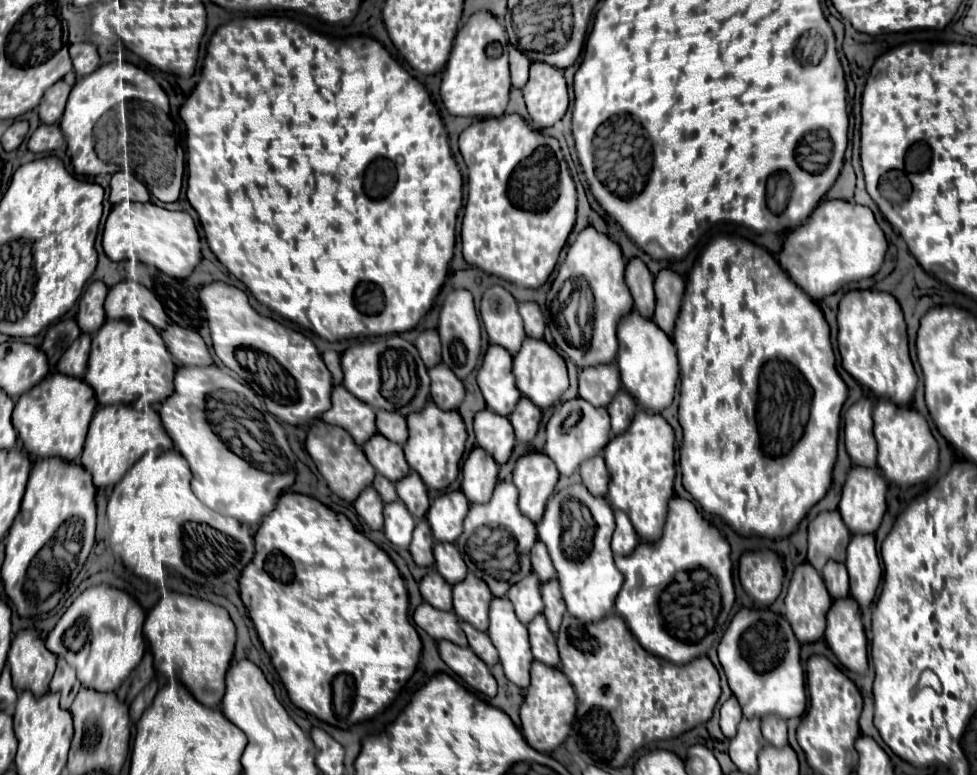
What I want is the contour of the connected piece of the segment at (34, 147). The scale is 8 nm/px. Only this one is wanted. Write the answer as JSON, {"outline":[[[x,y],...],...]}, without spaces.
{"outline":[[[41,123],[35,129],[35,133],[29,137],[27,147],[33,153],[43,153],[43,151],[59,149],[63,143],[65,143],[65,139],[63,139],[63,133],[61,133],[61,129],[59,129],[57,123],[51,123],[51,125]]]}

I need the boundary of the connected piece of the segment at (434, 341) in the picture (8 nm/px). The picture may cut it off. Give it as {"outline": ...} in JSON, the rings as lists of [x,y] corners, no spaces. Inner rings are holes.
{"outline":[[[425,329],[419,333],[417,341],[415,341],[417,349],[419,349],[419,355],[423,357],[423,363],[427,367],[435,365],[435,361],[441,361],[439,359],[439,335],[435,329]]]}

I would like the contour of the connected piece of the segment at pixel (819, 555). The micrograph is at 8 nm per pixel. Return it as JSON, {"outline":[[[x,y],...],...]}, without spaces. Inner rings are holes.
{"outline":[[[821,511],[807,525],[807,535],[807,559],[817,571],[823,569],[827,559],[845,561],[845,547],[849,543],[851,533],[847,525],[843,525],[843,519],[837,511]]]}

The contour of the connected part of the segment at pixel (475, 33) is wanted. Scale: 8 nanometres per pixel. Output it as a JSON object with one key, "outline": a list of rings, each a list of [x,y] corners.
{"outline":[[[481,9],[459,25],[453,49],[441,77],[441,99],[451,115],[471,115],[477,119],[503,115],[509,99],[509,63],[507,63],[505,25],[489,11]]]}

